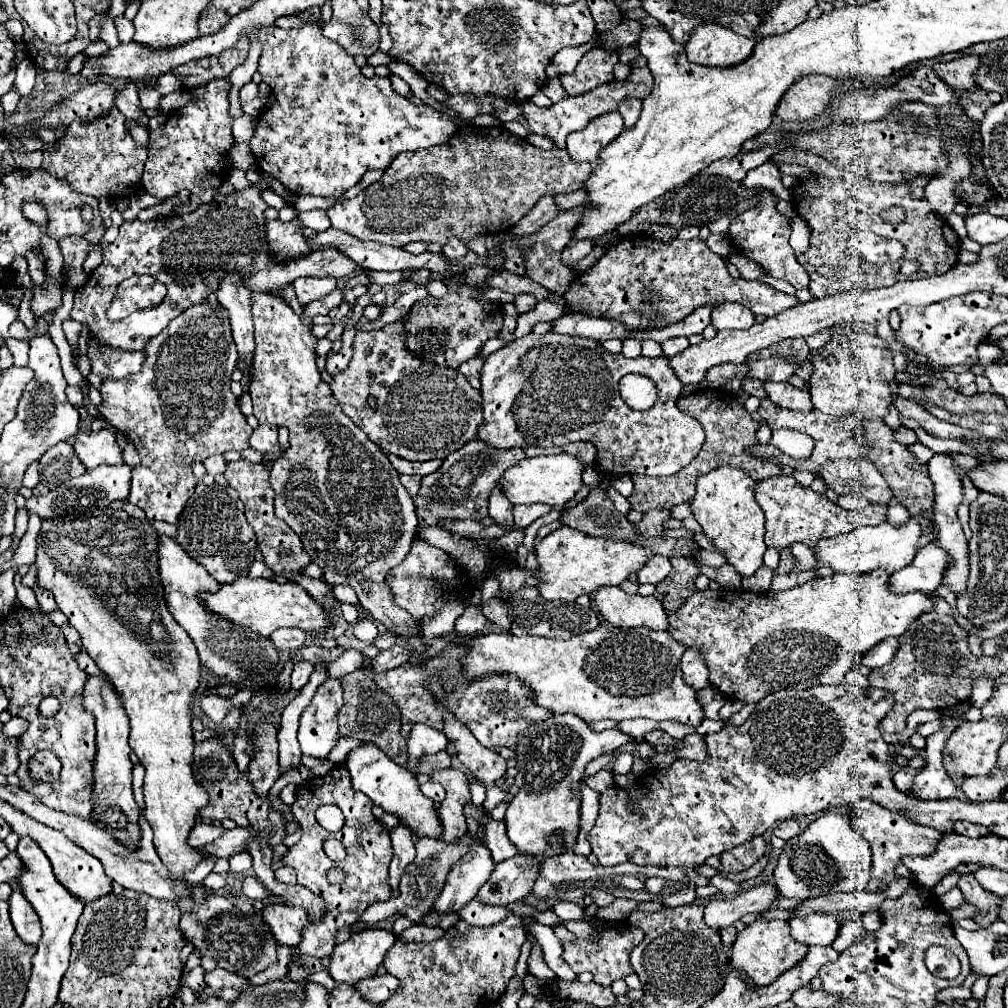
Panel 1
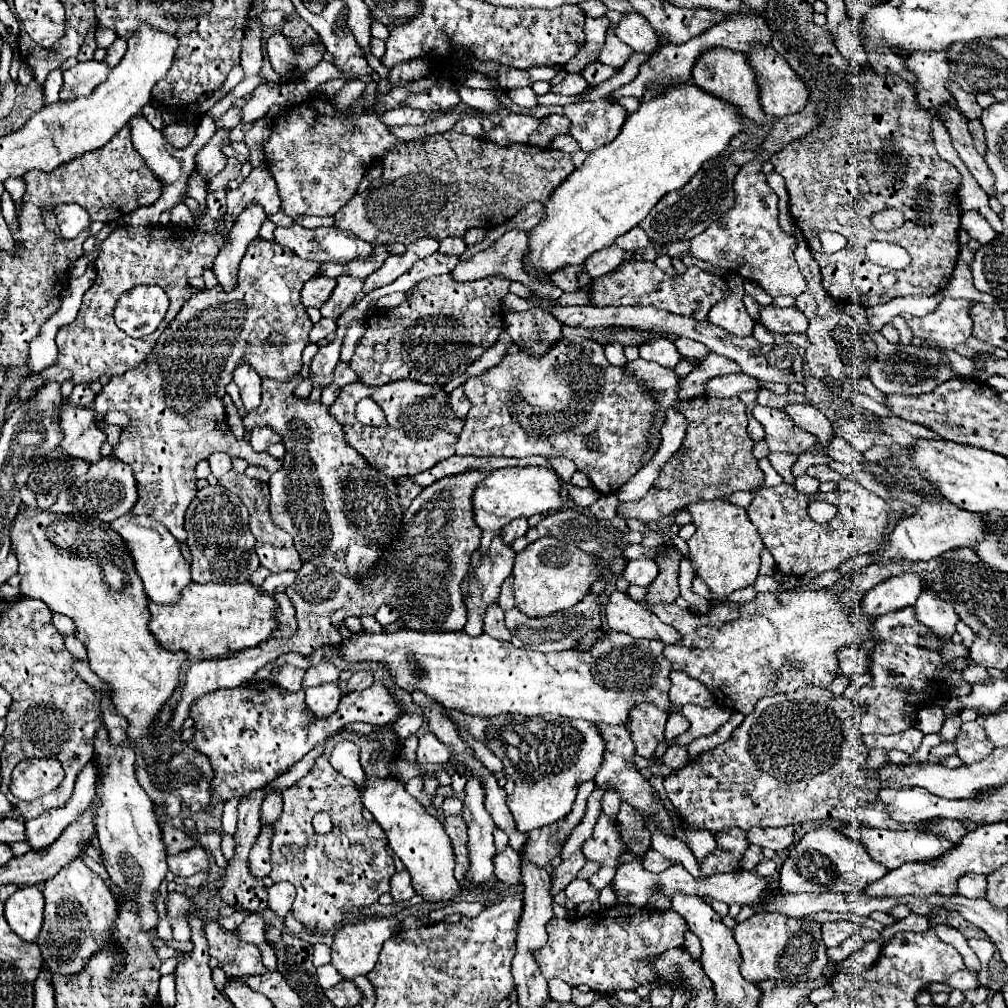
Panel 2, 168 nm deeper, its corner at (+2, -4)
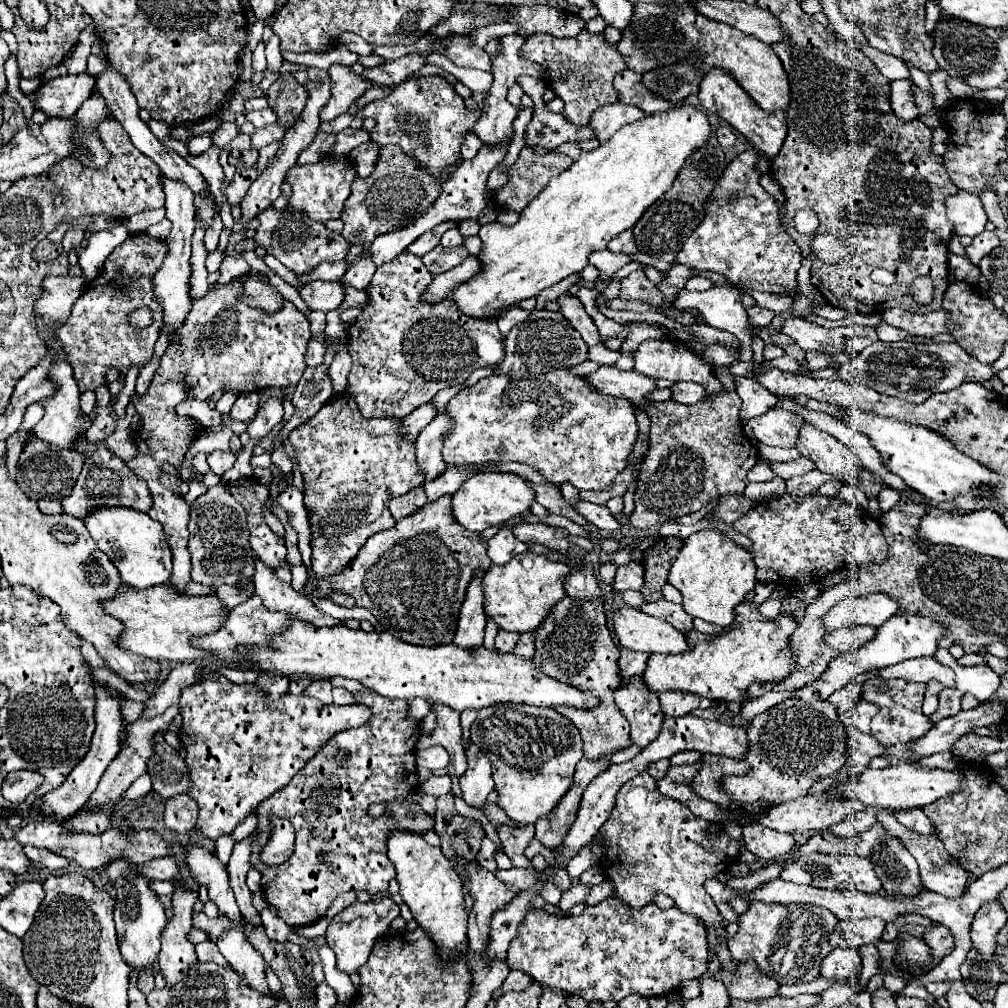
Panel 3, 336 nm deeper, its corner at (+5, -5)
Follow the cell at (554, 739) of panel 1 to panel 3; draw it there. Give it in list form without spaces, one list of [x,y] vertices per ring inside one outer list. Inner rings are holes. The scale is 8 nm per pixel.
[[[488,706],[488,710],[480,710],[478,712],[478,716],[476,716],[476,720],[472,722],[472,726],[470,726],[470,734],[472,734],[472,742],[490,758],[490,762],[492,762],[492,778],[494,778],[494,784],[496,784],[496,790],[498,790],[498,794],[500,794],[500,798],[498,798],[498,806],[508,814],[508,818],[512,820],[512,822],[516,822],[516,824],[522,824],[522,826],[526,826],[526,824],[534,824],[536,820],[540,820],[540,818],[544,818],[544,816],[548,816],[556,806],[558,806],[558,802],[564,798],[564,794],[570,790],[570,786],[572,786],[572,782],[574,782],[574,766],[584,758],[584,754],[582,754],[582,736],[580,736],[580,732],[576,730],[576,726],[568,720],[568,718],[564,718],[562,714],[558,714],[556,710],[540,710],[540,708],[536,708],[536,706]]]

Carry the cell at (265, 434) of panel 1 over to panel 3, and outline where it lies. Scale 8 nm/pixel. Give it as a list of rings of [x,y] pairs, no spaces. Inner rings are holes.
[[[272,398],[268,400],[260,410],[258,414],[254,416],[254,420],[248,424],[248,434],[250,438],[254,440],[262,440],[264,436],[268,436],[276,426],[282,424],[282,416],[284,416],[284,410],[282,410],[282,402]]]

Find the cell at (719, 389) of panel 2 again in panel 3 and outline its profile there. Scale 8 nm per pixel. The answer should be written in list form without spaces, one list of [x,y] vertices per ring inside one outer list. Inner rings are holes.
[[[676,382],[672,386],[672,390],[674,390],[672,398],[680,404],[696,404],[708,396],[706,388],[696,384],[696,382]]]

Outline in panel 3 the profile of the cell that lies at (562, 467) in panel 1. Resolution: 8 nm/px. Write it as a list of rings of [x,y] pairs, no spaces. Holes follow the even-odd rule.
[[[480,472],[472,474],[452,496],[452,514],[466,530],[482,532],[488,526],[502,526],[508,520],[522,516],[522,512],[530,510],[534,500],[536,492],[522,476],[510,472]]]

